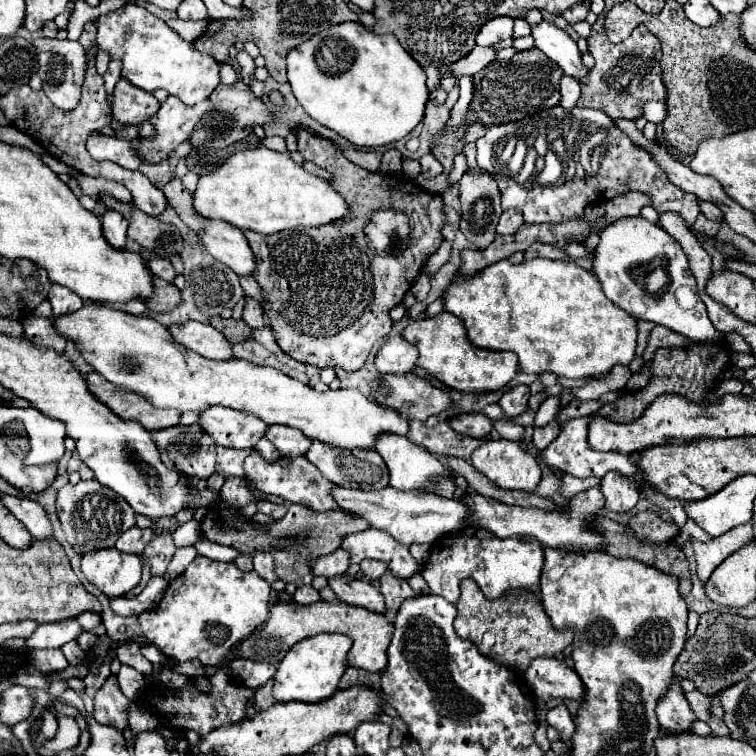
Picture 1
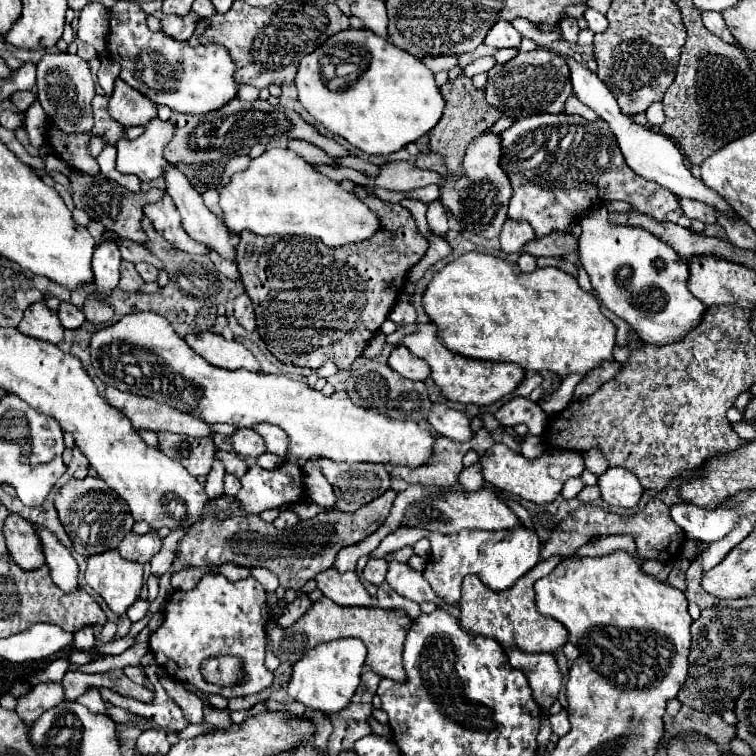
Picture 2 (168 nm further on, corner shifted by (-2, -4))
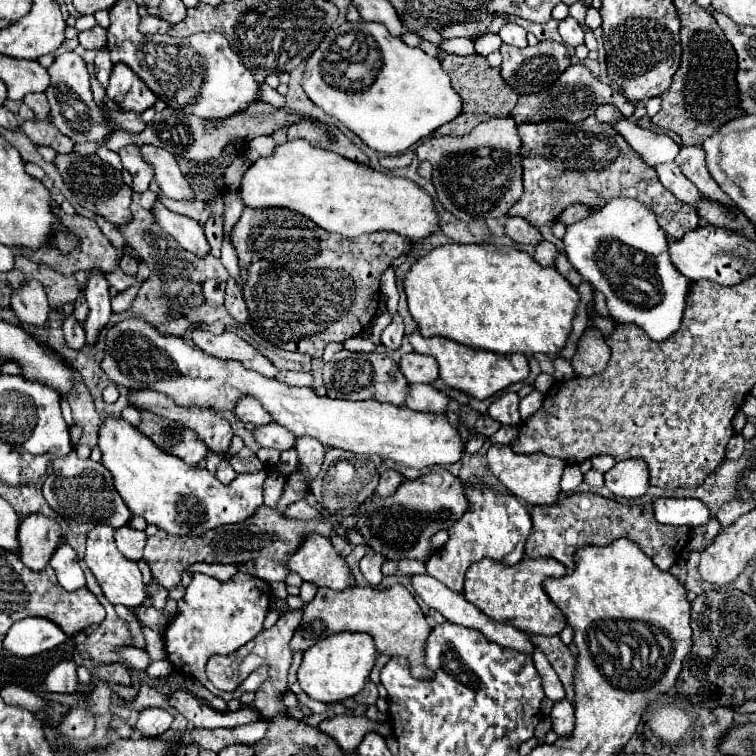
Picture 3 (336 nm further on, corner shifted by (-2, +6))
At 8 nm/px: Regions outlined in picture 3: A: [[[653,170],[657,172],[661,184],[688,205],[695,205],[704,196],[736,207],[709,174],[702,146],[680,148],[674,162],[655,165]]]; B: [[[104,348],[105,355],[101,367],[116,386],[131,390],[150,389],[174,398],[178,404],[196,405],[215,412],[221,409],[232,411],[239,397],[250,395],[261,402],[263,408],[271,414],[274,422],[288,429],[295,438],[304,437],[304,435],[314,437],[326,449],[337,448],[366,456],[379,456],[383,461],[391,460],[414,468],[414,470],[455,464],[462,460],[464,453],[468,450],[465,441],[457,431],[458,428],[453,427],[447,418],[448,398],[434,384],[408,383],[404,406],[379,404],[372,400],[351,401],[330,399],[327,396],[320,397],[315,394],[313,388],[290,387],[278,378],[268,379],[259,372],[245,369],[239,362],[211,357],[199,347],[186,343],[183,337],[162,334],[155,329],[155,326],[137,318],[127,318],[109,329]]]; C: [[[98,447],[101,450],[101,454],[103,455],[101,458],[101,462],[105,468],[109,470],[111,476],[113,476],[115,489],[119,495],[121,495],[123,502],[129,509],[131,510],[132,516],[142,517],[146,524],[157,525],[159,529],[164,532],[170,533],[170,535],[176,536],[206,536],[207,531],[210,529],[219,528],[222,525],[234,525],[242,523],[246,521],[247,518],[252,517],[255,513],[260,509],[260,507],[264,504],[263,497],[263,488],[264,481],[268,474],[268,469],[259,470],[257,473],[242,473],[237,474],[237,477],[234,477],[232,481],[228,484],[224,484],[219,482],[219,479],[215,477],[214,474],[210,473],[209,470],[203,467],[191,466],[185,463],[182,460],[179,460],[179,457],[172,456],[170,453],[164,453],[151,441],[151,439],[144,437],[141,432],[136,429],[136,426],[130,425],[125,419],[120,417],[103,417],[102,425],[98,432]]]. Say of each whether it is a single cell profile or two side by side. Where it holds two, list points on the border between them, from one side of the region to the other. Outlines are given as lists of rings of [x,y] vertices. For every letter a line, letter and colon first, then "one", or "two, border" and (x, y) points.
A: two, border (675, 161), (682, 174), (702, 195)
B: two, border (404, 406), (415, 410), (430, 409), (445, 413)
C: one

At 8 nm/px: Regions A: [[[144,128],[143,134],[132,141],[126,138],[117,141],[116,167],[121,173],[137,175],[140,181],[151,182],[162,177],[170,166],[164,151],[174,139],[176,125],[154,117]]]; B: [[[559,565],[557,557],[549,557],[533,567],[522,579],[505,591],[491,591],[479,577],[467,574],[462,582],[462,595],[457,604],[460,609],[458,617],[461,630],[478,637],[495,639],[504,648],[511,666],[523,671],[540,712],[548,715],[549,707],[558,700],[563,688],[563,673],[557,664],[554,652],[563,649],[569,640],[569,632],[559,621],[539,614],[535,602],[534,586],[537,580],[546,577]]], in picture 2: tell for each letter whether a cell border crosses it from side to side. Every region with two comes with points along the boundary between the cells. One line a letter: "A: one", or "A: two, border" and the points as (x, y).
A: one
B: two, border (504, 648), (518, 648), (527, 653), (550, 652), (553, 654)

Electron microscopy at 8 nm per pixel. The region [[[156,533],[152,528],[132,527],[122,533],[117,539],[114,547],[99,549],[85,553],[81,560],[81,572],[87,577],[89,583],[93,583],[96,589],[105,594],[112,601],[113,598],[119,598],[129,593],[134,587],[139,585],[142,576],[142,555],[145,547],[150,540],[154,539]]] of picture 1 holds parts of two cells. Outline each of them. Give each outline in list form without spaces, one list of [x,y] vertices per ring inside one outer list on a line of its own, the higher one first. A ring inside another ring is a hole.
[[[135,526],[125,531],[125,533],[122,533],[114,547],[116,547],[118,551],[123,551],[123,553],[142,557],[145,547],[150,543],[150,540],[154,539],[154,536],[156,536],[156,533],[152,528]]]
[[[116,547],[85,553],[81,572],[96,589],[112,601],[139,585],[142,576],[142,557],[118,551]]]

